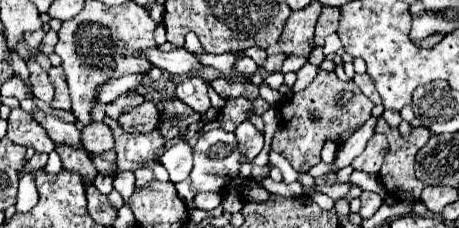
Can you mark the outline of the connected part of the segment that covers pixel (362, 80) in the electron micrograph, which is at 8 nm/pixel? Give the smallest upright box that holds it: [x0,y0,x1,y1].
[357,74,381,104]

